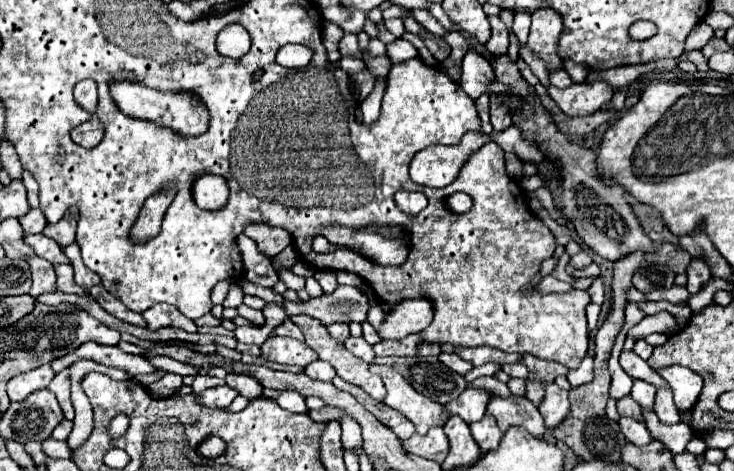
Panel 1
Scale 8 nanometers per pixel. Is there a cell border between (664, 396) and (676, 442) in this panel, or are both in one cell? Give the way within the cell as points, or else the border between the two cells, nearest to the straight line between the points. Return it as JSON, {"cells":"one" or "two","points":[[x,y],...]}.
{"cells":"two","points":[[653,411],[654,413],[656,413],[658,419],[664,425],[675,425],[676,423],[681,422]]}

